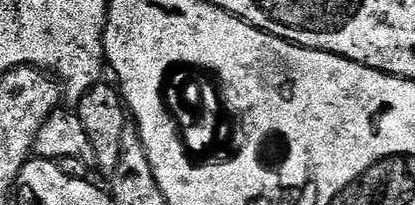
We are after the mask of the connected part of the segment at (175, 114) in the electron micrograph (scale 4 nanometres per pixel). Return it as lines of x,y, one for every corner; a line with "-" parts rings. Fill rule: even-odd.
187,58
167,62
167,70
159,74
159,106
163,106
167,122
175,126
175,138
179,138
179,150
183,150
187,166
207,170
207,166
199,166
199,154
243,154
243,150
239,150
239,130
243,130
243,122
239,122
239,114
235,114
231,102
227,102
223,74
219,74
215,66
207,66
207,62
187,62
-
191,102
207,102
207,106
191,106
-
215,110
219,110
219,122
215,122
-
211,126
219,126
219,142
207,138

